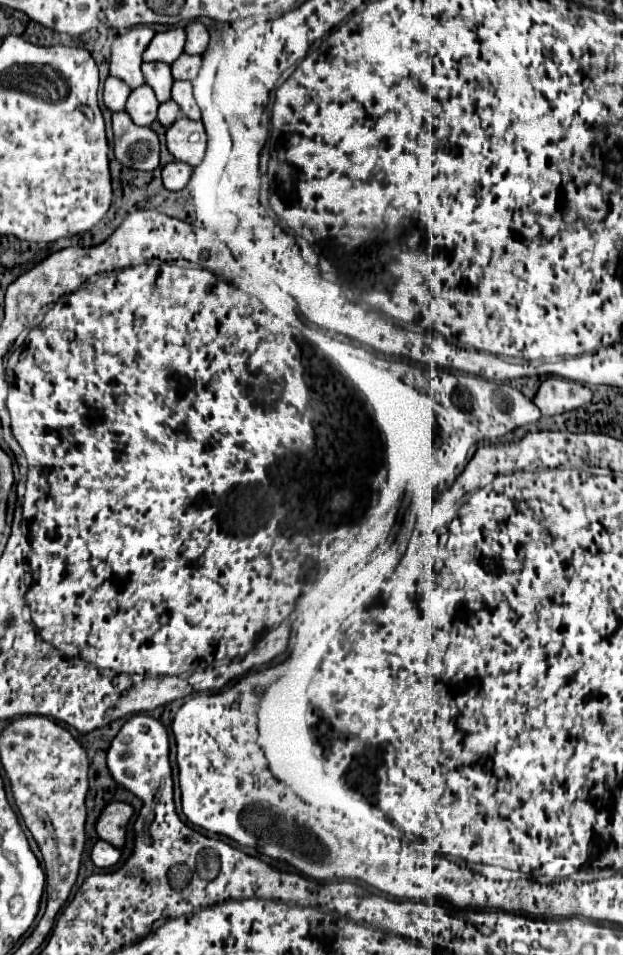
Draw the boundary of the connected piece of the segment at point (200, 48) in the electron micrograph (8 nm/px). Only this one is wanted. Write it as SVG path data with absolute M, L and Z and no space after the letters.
M189 22L185 26L185 32L187 32L185 52L201 56L207 50L207 44L209 44L209 32L207 32L207 28L201 22Z

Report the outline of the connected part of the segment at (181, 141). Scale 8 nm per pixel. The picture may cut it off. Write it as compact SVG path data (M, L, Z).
M179 118L167 130L167 148L175 156L189 166L197 166L205 156L207 134L203 122L191 122L189 118Z

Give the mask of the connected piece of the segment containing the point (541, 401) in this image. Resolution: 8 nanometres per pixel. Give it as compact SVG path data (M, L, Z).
M551 376L541 382L533 402L541 410L541 414L555 416L591 402L591 390L585 384Z

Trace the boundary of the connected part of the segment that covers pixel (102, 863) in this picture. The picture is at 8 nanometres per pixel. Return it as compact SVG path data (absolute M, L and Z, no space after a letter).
M99 840L95 846L93 846L93 852L91 852L91 858L95 862L95 866L99 868L111 868L119 862L121 858L121 850L119 848L113 848L109 842L105 840Z

